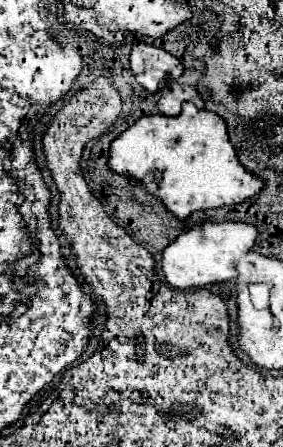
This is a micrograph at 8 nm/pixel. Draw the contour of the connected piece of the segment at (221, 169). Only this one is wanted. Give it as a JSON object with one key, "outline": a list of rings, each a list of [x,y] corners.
{"outline":[[[184,103],[182,113],[176,117],[160,113],[140,117],[112,143],[108,163],[114,171],[138,181],[150,169],[156,169],[156,179],[144,187],[160,197],[168,211],[180,219],[186,219],[194,211],[244,203],[254,199],[264,187],[264,179],[246,171],[238,161],[236,149],[228,139],[226,121],[212,111],[196,109],[192,103]]]}

